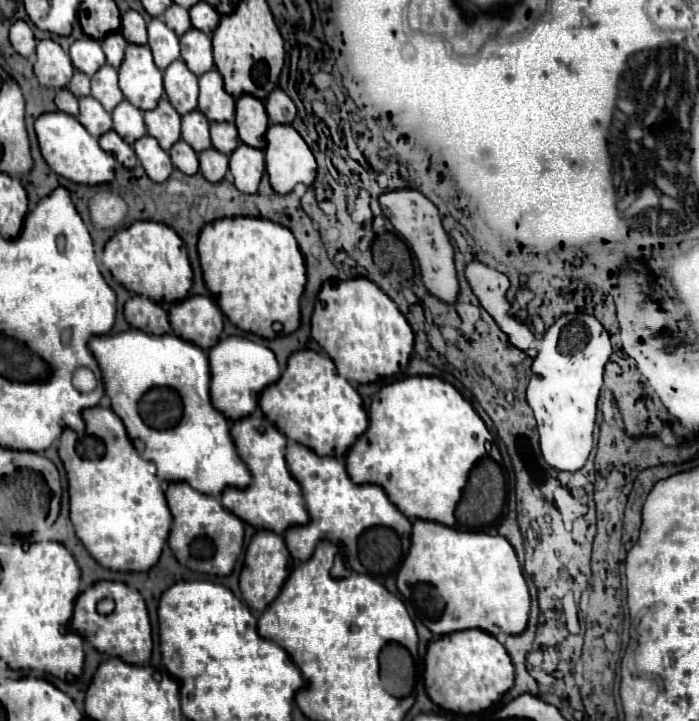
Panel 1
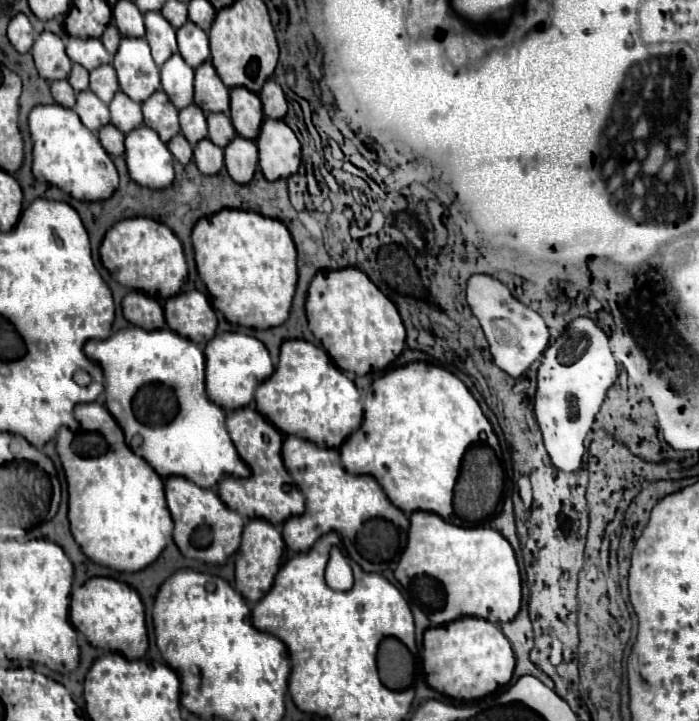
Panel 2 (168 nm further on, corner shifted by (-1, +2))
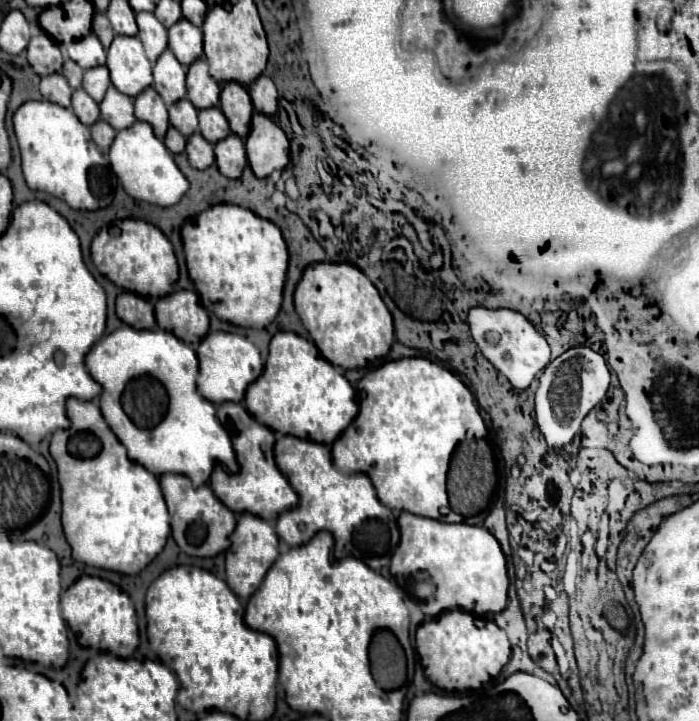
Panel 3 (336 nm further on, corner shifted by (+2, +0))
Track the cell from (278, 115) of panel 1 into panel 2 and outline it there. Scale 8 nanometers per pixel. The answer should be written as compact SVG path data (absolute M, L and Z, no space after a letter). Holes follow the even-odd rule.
M273 77L267 81L267 85L263 85L259 97L261 97L263 111L267 117L271 117L271 119L283 119L285 117L287 101L285 101L285 95L283 95L279 83Z

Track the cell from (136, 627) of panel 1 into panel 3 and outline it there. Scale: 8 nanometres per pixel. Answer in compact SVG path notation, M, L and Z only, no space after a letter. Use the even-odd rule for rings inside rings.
M80 577L62 593L62 615L82 647L96 647L118 657L132 657L138 647L138 623L132 599L110 581Z

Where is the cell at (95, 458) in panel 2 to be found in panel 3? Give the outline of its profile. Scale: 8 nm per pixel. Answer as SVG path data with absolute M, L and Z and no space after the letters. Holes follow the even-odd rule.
M68 399L66 413L72 427L52 435L50 455L58 465L62 527L72 547L72 557L80 563L124 575L140 573L164 549L168 535L172 535L162 497L162 475L156 479L156 475L128 459L124 445L112 435L92 401Z

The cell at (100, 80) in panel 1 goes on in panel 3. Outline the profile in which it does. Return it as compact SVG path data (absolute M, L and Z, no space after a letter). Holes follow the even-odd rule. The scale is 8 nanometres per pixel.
M92 67L84 73L84 81L82 87L88 95L92 95L92 99L96 99L96 103L100 103L106 95L106 89L110 87L110 73L108 67Z

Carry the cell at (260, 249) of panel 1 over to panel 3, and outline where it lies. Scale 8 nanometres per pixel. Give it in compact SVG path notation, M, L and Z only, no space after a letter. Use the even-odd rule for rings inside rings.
M214 205L196 215L194 221L190 219L184 223L182 241L188 275L208 311L212 311L218 319L240 327L266 327L274 321L282 305L282 291L288 271L288 249L280 229L274 223L238 205Z

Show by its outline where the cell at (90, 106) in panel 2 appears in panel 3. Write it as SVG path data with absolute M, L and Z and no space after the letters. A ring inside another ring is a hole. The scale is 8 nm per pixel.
M84 89L72 93L72 111L86 127L92 127L100 119L100 105Z

